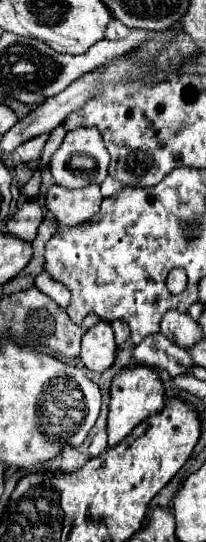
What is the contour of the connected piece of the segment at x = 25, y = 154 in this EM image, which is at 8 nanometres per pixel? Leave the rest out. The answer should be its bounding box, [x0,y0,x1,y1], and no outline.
[16,135,48,163]

